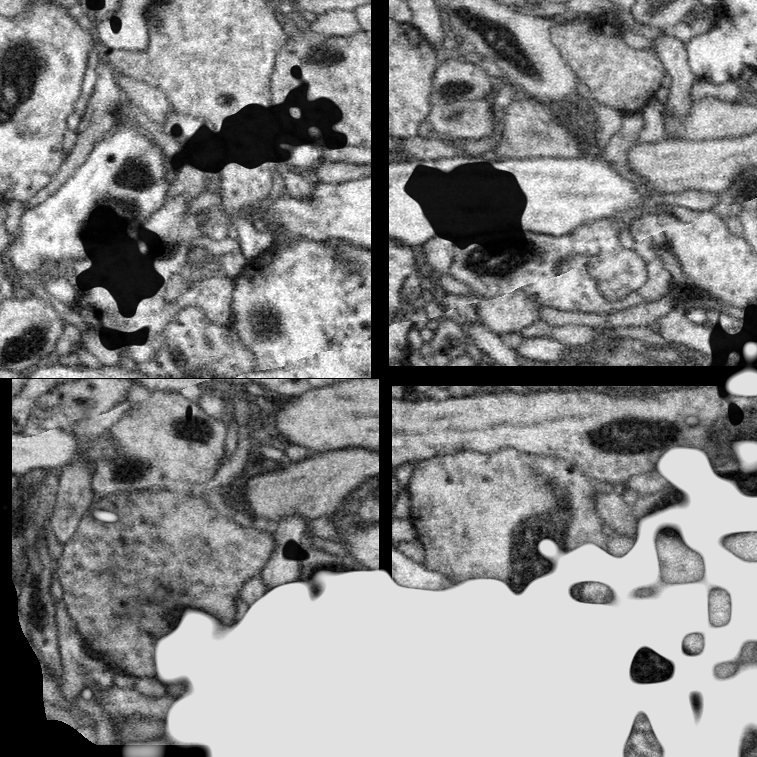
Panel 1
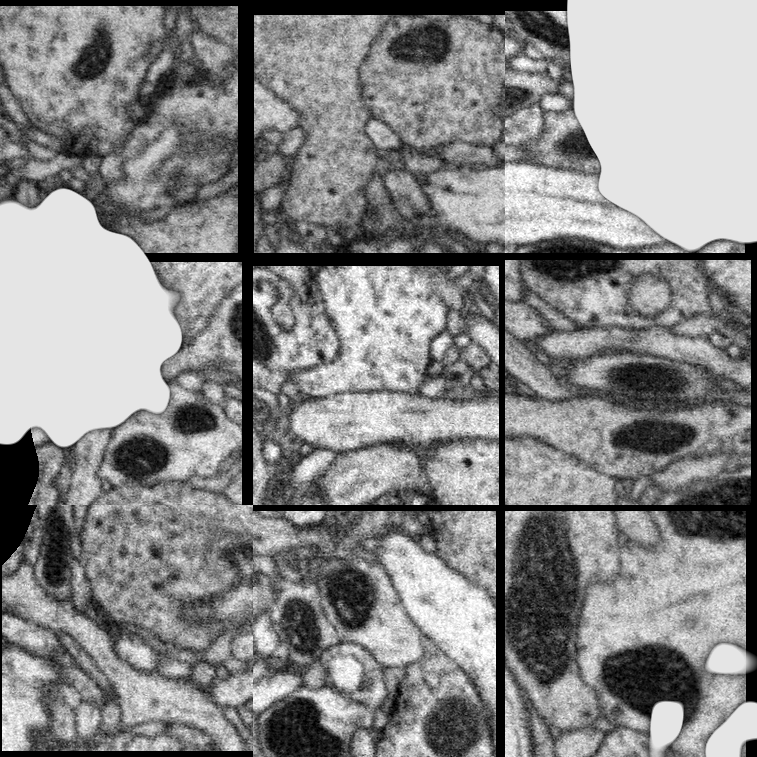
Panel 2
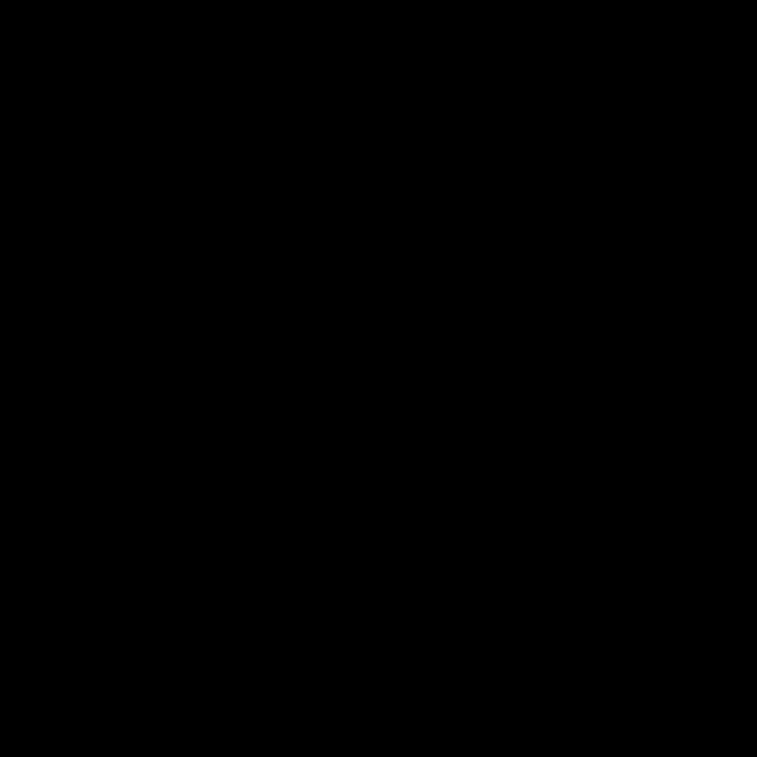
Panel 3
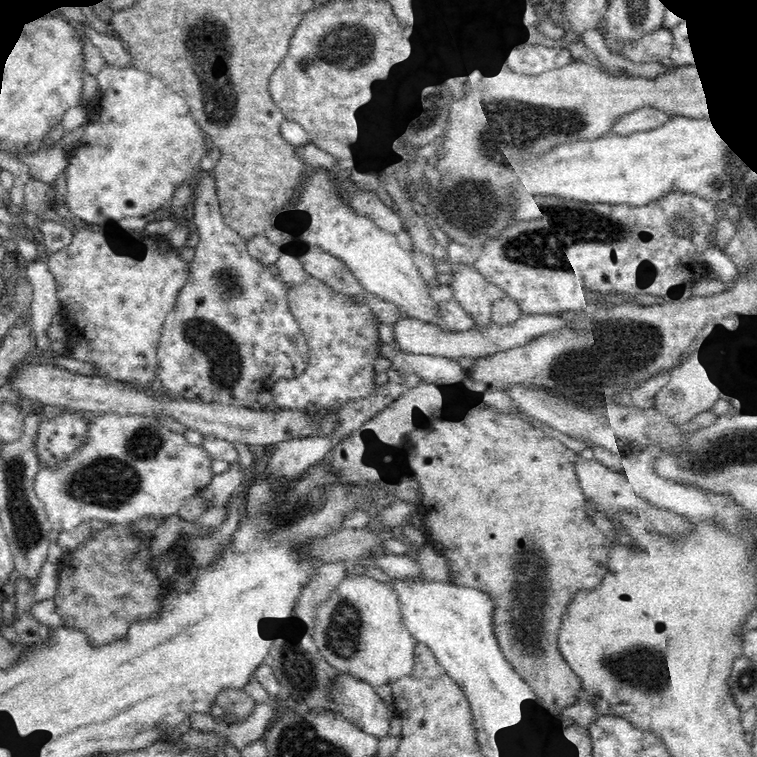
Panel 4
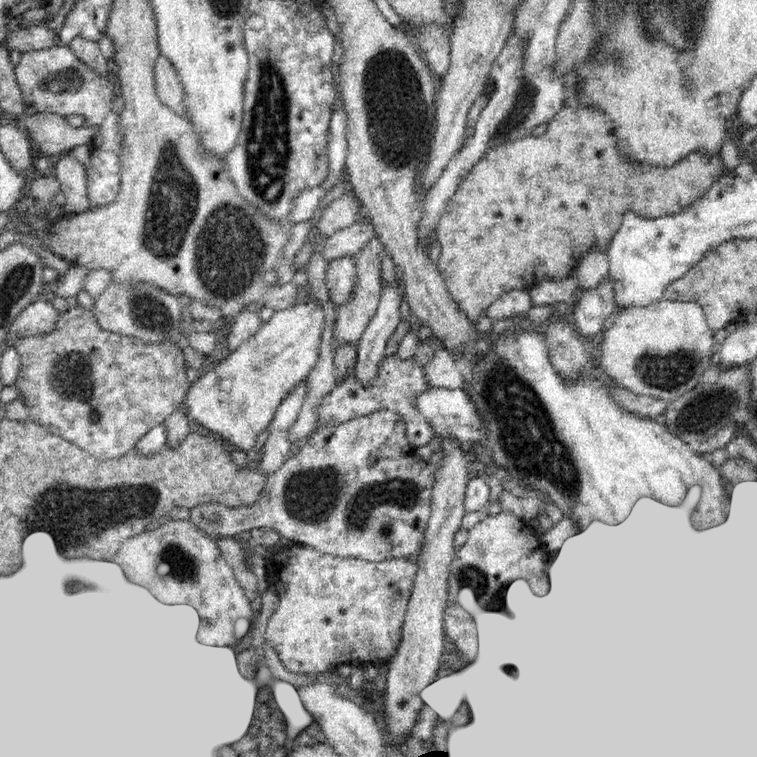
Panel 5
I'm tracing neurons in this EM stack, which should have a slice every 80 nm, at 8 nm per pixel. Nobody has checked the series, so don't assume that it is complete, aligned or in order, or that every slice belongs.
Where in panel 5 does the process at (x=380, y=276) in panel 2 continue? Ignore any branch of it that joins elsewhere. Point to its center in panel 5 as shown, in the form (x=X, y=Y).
(x=398, y=380)

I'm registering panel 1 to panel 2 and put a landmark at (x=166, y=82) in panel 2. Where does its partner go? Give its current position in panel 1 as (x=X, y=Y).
(x=87, y=120)

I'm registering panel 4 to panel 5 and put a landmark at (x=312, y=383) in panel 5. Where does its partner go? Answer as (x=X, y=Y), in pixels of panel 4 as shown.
(x=340, y=289)

